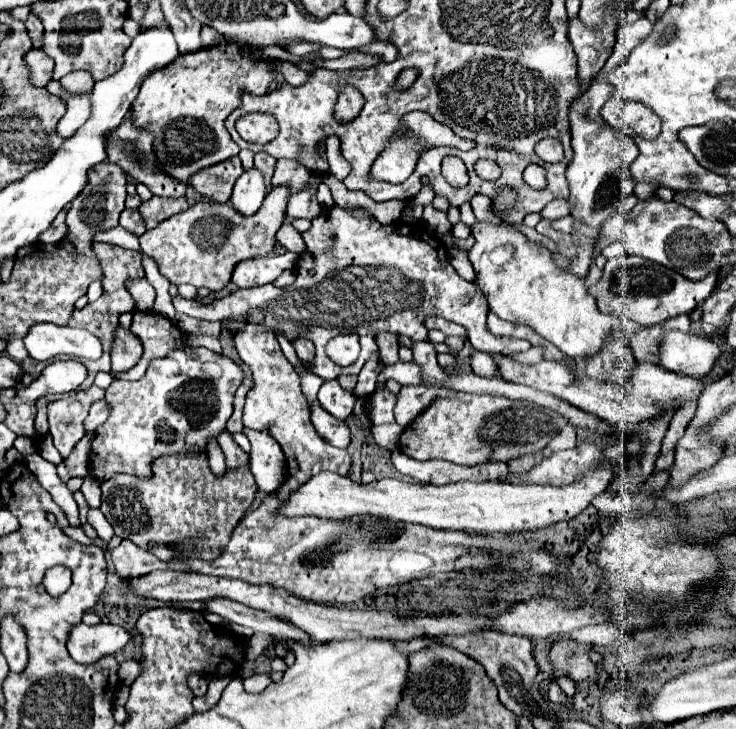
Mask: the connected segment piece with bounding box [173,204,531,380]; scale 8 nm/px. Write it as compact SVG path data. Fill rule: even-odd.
M331 204L323 208L321 216L311 222L311 228L303 232L303 240L307 244L305 252L301 254L297 262L297 280L291 286L285 288L275 288L273 284L263 284L257 288L245 288L237 290L231 296L225 296L221 300L203 304L199 300L185 300L181 296L173 298L173 306L177 312L183 312L193 318L201 320L237 320L241 318L243 322L253 320L257 324L263 324L271 328L273 332L281 328L281 332L293 340L293 338L309 338L315 342L315 360L311 362L313 372L321 376L323 380L333 380L341 374L359 374L361 366L367 362L367 358L377 350L375 344L375 334L385 330L385 332L397 332L405 334L411 340L427 340L427 328L423 326L427 316L443 316L455 324L461 324L467 330L469 342L475 346L475 350L493 354L517 354L517 352L527 352L531 344L527 340L511 338L511 336L497 336L491 334L487 328L487 314L489 306L487 300L477 288L475 282L463 280L455 268L449 262L449 252L447 246L433 236L429 230L413 224L391 224L383 226L375 218L369 216L365 208L341 208L337 204ZM357 332L361 338L361 354L351 366L339 366L329 360L325 346L331 338L339 334L349 334Z

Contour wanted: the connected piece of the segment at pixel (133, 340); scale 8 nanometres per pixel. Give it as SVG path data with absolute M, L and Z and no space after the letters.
M117 328L115 334L115 346L111 350L111 372L113 374L121 374L131 370L139 360L141 360L143 348L141 348L141 340L137 340L137 336L129 330Z

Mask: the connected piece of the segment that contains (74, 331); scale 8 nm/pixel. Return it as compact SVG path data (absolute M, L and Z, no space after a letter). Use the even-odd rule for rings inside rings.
M35 324L23 338L25 348L35 360L49 360L57 354L75 358L97 360L103 354L101 340L83 328L57 326L57 324Z

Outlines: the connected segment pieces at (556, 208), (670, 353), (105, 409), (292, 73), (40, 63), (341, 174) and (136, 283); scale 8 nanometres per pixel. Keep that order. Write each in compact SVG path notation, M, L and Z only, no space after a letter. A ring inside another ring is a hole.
M561 198L561 200L553 200L553 202L549 202L547 208L541 210L541 216L543 216L543 218L551 218L551 220L569 216L569 200Z
M667 332L659 344L659 366L683 376L705 376L719 354L719 346L709 338Z
M105 398L93 402L91 412L89 412L87 420L85 420L85 430L87 430L87 432L97 430L97 426L101 426L107 418L109 418L109 402L107 402Z
M281 62L279 68L281 68L281 74L285 76L287 84L291 84L291 86L301 86L301 84L305 84L305 82L309 80L309 76L311 76L311 72L301 70L301 68L297 68L297 66L289 64L289 62Z
M31 50L25 54L29 80L37 88L45 88L53 80L53 60L43 50Z
M335 134L327 138L327 160L329 160L331 172L333 172L339 180L343 180L343 178L349 174L351 166L349 166L349 162L339 154L339 138L337 138Z
M137 278L131 280L131 284L127 286L129 294L135 298L137 304L141 304L141 310L151 310L153 308L153 300L155 300L155 288L149 284L147 278Z

